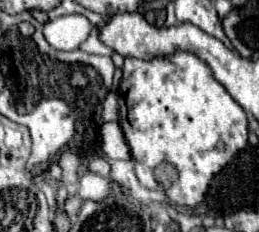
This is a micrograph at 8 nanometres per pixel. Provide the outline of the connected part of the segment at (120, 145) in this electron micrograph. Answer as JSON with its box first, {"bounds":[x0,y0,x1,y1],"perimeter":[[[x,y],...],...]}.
{"bounds":[100,121,132,159],"perimeter":[[[116,121],[104,123],[100,129],[100,135],[102,135],[104,155],[108,155],[112,159],[132,159],[130,147],[128,147],[124,133],[122,133],[122,127]]]}

